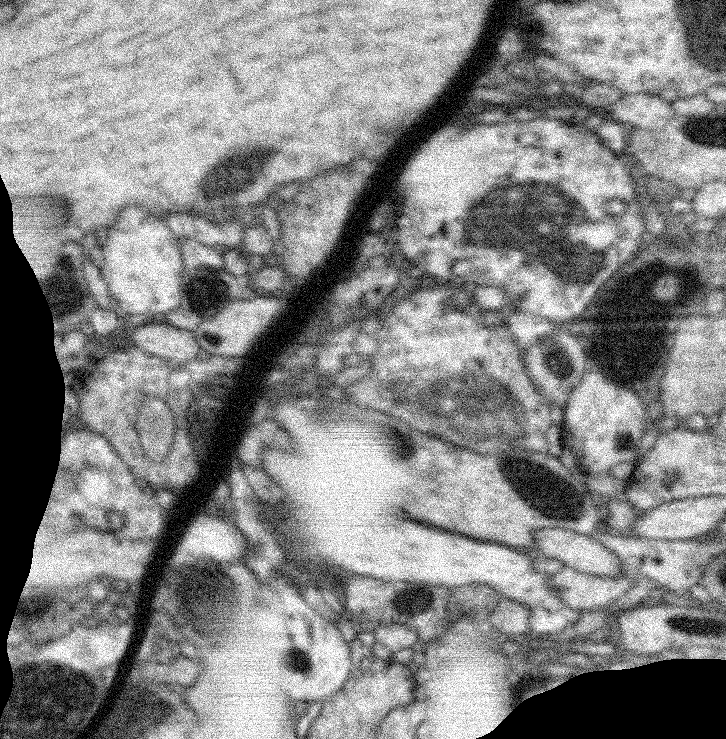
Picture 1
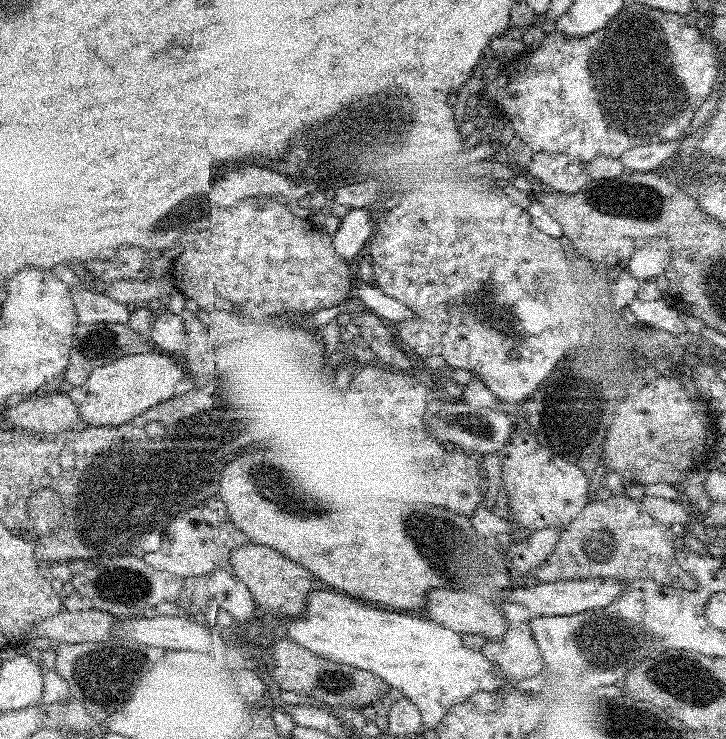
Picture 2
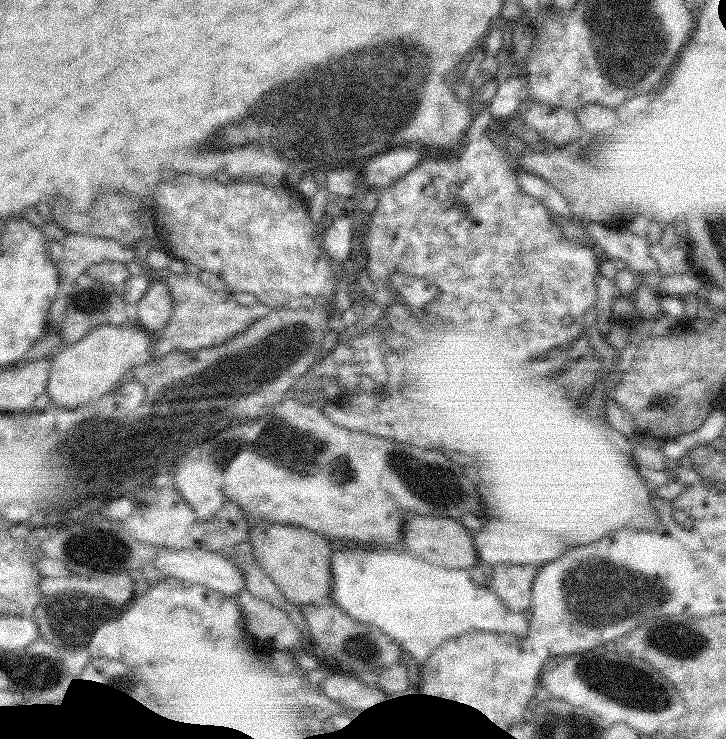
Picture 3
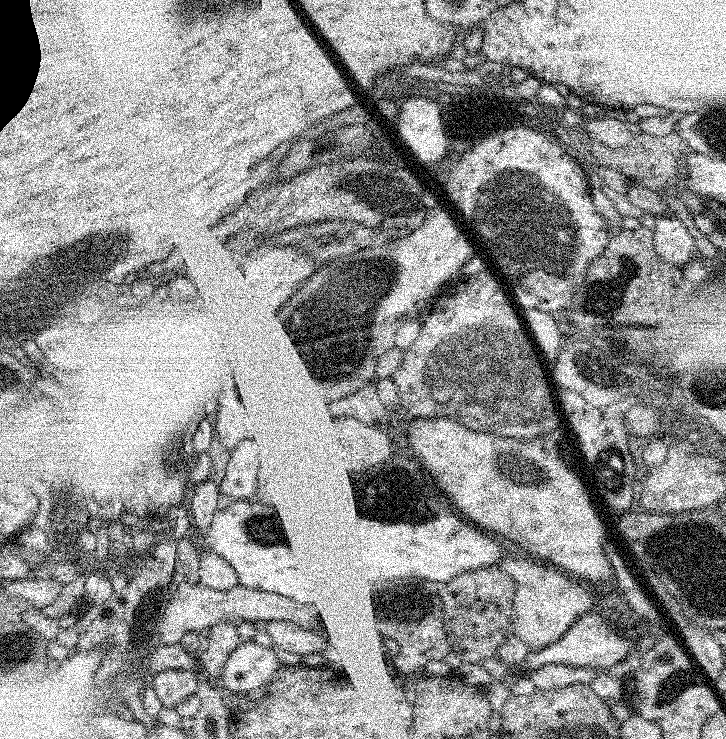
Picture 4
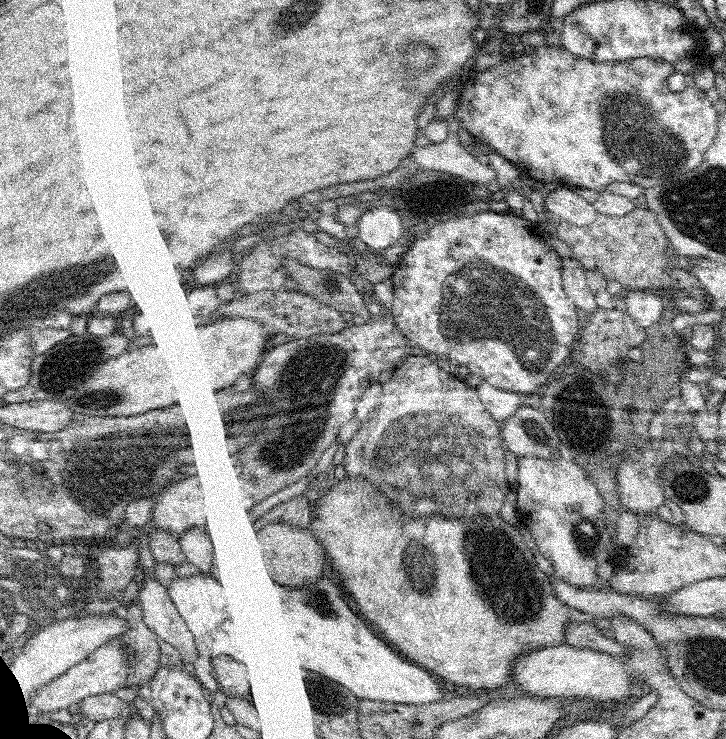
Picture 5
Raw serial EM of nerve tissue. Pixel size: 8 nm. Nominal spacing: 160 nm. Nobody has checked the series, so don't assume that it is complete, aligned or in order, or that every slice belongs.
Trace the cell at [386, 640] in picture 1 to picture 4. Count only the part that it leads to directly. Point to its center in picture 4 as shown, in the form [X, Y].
[292, 637]

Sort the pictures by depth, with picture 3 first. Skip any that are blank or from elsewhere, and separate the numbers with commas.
3, 2, 1, 5, 4

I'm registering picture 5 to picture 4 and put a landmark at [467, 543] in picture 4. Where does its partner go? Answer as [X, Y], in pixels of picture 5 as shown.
[379, 656]

